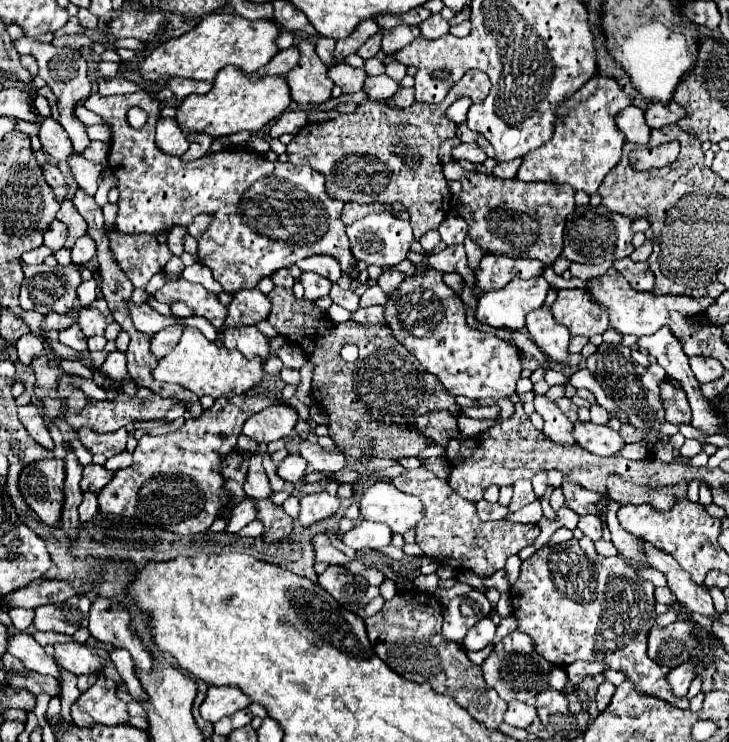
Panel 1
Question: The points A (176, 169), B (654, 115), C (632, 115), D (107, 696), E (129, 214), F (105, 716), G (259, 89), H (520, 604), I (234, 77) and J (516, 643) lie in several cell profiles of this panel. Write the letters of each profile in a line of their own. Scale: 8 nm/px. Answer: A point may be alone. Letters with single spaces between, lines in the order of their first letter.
A E
B
C
D F
G I
H
J

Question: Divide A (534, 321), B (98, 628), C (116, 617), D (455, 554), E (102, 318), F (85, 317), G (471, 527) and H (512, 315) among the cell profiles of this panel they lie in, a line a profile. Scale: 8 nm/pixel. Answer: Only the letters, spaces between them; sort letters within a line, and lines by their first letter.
A
B C
D G
E F
H

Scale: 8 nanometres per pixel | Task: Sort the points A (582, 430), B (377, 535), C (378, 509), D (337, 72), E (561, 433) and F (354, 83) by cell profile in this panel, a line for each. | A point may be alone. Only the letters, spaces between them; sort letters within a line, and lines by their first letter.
A
B
C
D F
E

